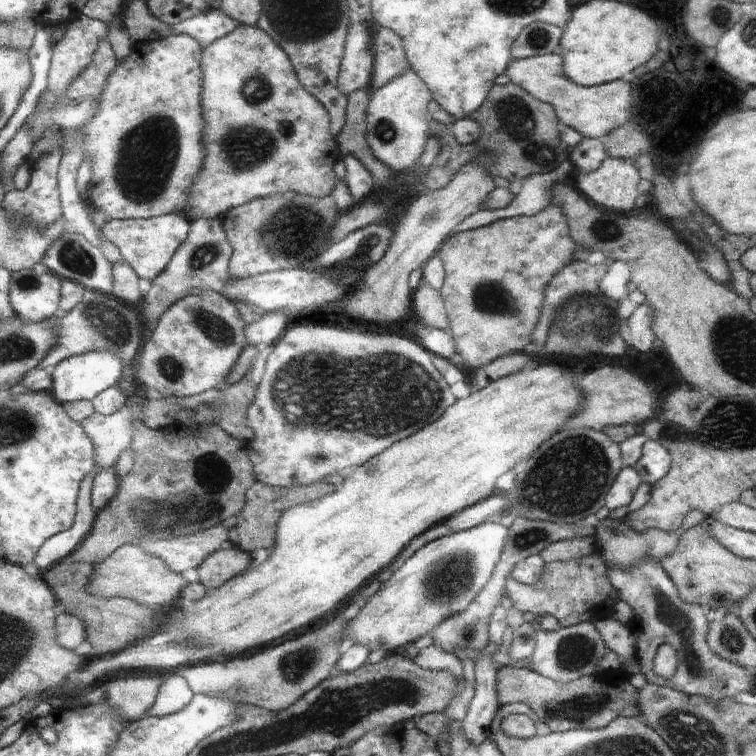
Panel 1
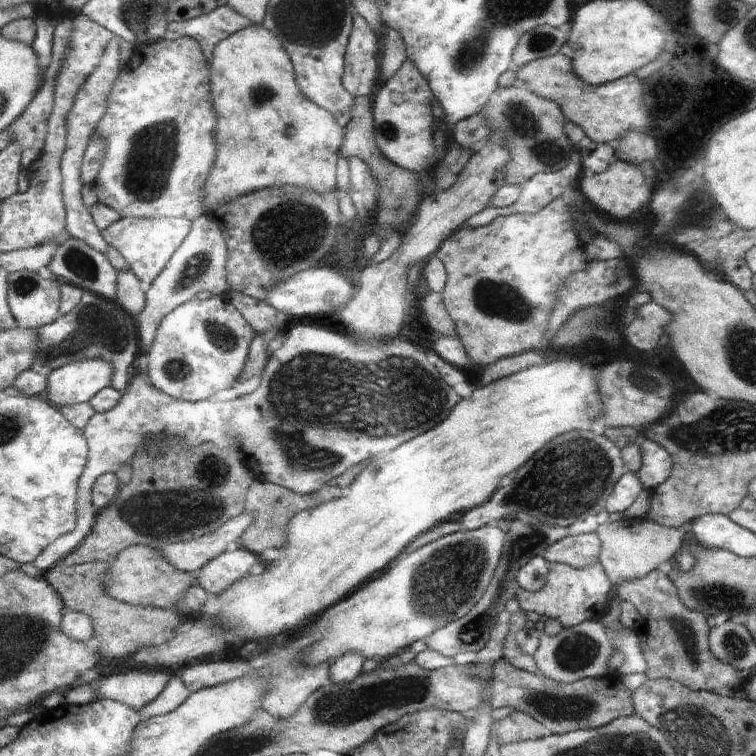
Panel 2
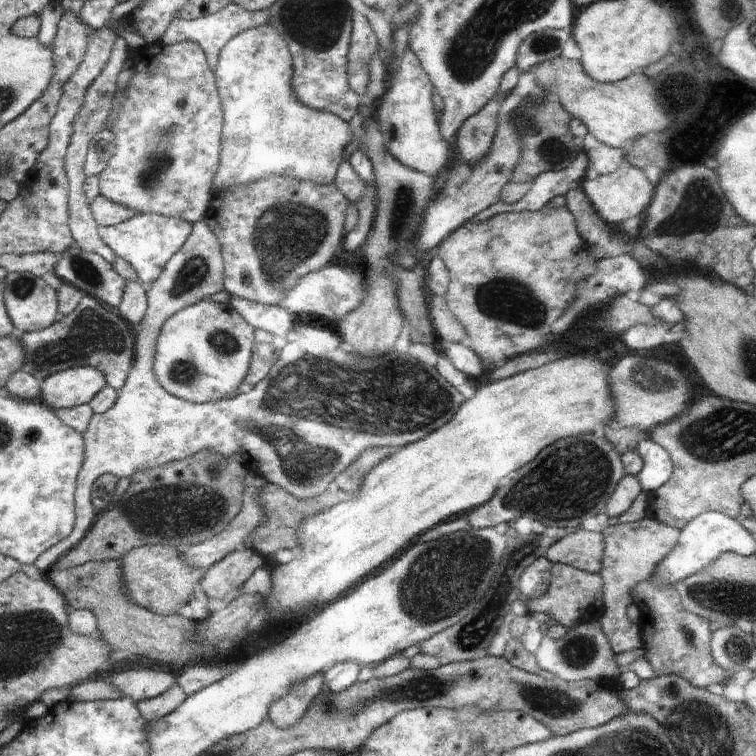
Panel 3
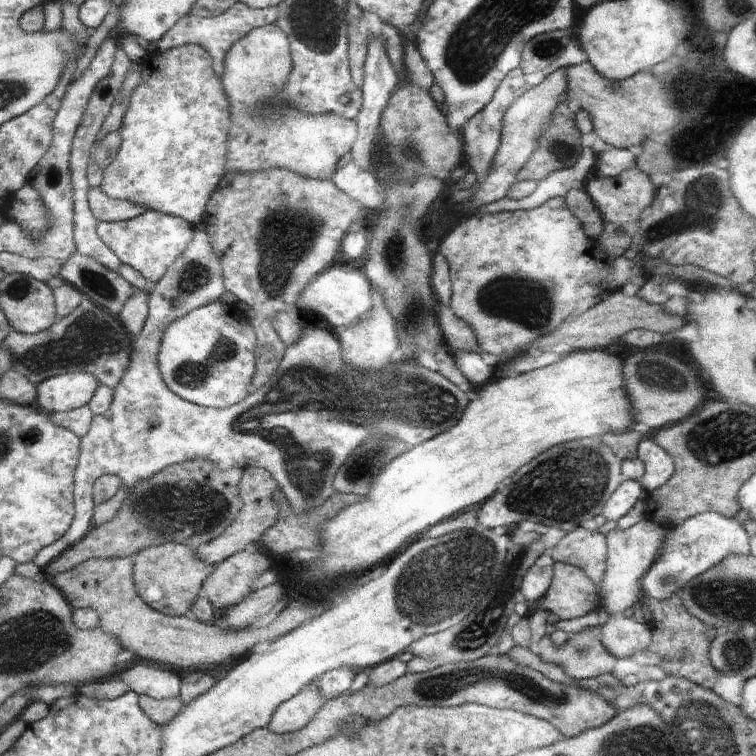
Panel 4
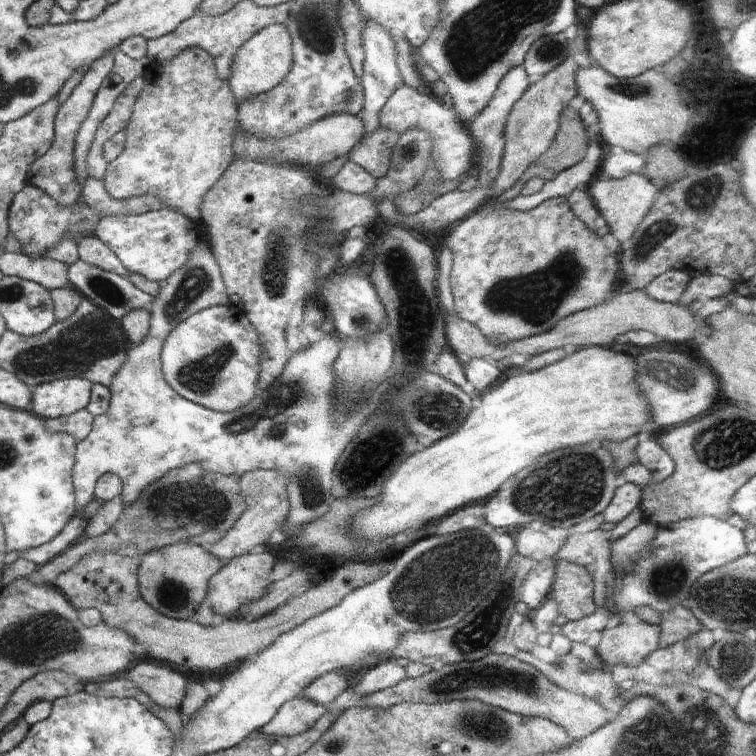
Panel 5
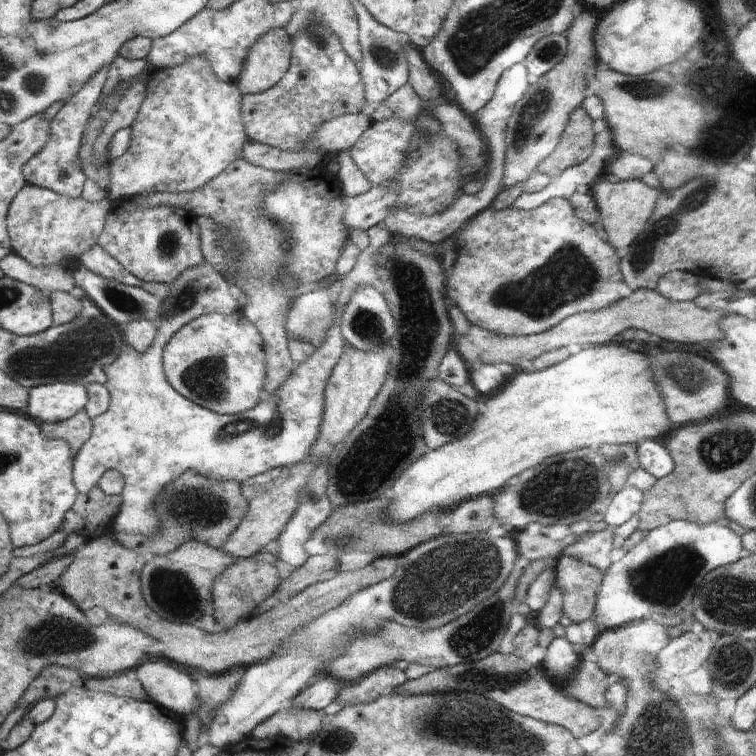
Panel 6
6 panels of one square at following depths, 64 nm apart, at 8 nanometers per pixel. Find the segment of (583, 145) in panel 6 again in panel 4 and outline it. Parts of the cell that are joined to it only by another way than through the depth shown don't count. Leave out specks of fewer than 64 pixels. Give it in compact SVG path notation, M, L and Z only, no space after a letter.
M563 101L555 110L555 120L551 129L544 134L539 150L516 175L516 181L542 182L557 170L578 164L585 149L580 144L580 136L582 134L574 124L574 113Z

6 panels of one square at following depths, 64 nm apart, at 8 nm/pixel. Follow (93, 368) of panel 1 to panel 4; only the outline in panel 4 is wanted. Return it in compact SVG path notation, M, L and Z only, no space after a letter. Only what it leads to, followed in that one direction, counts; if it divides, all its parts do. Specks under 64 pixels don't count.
M71 372L39 385L38 404L50 414L72 412L88 406L99 388L99 379L87 372Z

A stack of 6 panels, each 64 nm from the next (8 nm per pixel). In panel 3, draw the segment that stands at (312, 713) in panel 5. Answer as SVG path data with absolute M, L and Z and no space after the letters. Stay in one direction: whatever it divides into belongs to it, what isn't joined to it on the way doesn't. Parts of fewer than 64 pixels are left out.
M323 674L308 678L303 685L296 686L292 694L280 698L269 709L270 720L280 728L292 728L311 709L312 702L324 688Z

